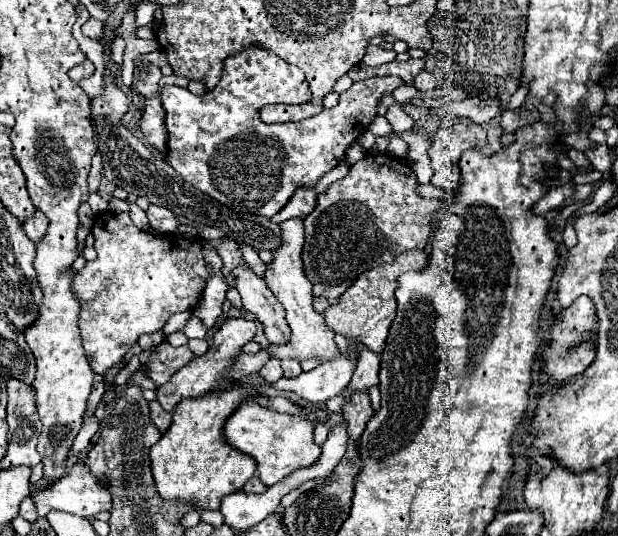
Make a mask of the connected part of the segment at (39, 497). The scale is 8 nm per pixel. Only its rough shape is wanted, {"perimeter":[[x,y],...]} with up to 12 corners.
{"perimeter":[[83,460],[57,484],[35,492],[39,516],[83,518],[111,512],[105,474]]}

